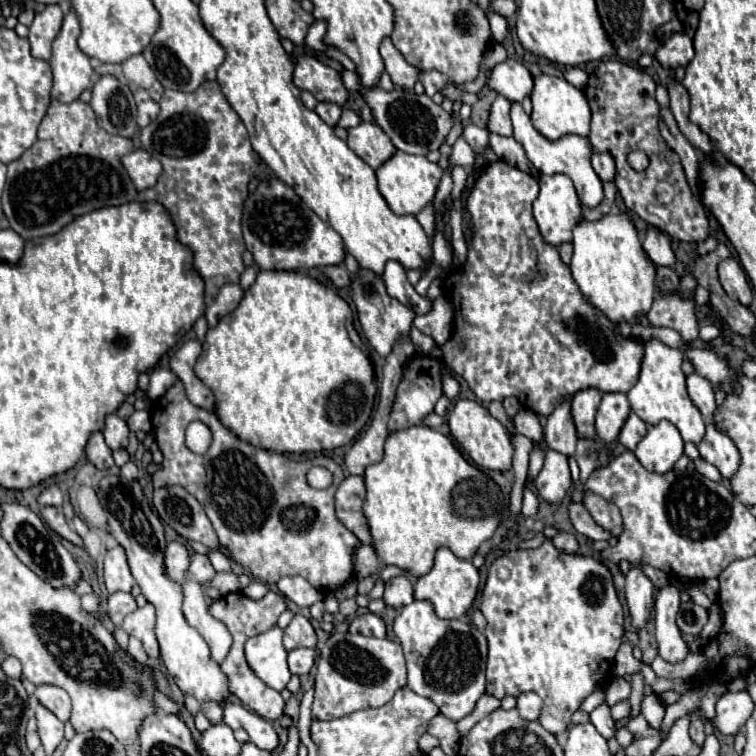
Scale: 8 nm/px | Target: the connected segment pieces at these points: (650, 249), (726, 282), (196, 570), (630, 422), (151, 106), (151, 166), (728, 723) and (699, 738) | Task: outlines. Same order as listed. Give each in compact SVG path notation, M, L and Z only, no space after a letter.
M648 228L642 248L644 248L644 252L648 252L648 258L656 266L674 266L676 264L676 256L670 248L670 238L664 236L664 232L658 228Z
M726 258L718 264L718 276L720 276L722 288L726 290L726 294L732 300L738 300L744 306L748 306L752 302L752 290L748 286L746 274L734 258Z
M192 554L192 560L190 560L190 572L192 572L194 580L200 582L200 584L204 584L206 580L210 580L210 578L216 574L216 570L212 568L208 556L204 556L204 554Z
M632 412L628 416L628 420L626 420L626 424L622 426L622 432L618 436L618 442L624 444L628 450L634 450L636 444L646 436L646 430L648 430L646 424Z
M144 100L138 104L138 116L136 116L136 122L140 128L148 126L160 112L160 106L154 102L154 100Z
M134 150L120 158L128 176L132 178L138 192L152 188L162 172L162 166L156 158L152 158L146 150Z
M726 692L716 702L716 716L712 722L720 734L734 736L746 724L752 712L754 712L754 702L748 692Z
M694 714L692 716L692 724L690 724L690 736L692 736L692 740L696 742L696 744L704 744L704 722Z

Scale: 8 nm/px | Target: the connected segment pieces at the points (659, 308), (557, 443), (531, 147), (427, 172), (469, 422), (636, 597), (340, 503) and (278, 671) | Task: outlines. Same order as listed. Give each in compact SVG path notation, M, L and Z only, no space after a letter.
M684 276L680 280L680 290L676 294L668 294L656 298L650 312L646 314L652 326L668 326L676 330L684 342L694 342L698 338L698 322L694 316L694 296L696 280L692 276Z
M562 398L554 406L552 414L548 416L548 422L544 428L544 442L548 448L562 452L566 456L572 456L576 450L576 440L578 440L578 434L572 420L570 398Z
M516 102L512 104L510 118L512 118L512 126L514 126L514 138L516 138L518 142L522 142L528 160L530 160L542 174L548 174L548 176L566 174L566 176L574 182L574 188L576 188L576 194L578 194L578 200L580 200L582 206L596 208L598 204L602 204L602 200L604 200L602 180L596 176L596 172L594 172L594 168L592 168L592 164L590 164L592 146L590 146L588 138L568 134L568 136L562 136L562 138L556 140L556 142L548 142L548 140L532 126L530 116L526 116L526 112L522 110L522 106L516 104Z
M398 150L386 164L382 164L376 170L376 178L378 178L380 194L384 196L384 200L388 202L392 212L416 216L418 212L424 210L424 206L428 202L434 200L436 188L440 184L440 178L444 176L444 172L446 172L446 168L440 168L436 162L430 162L426 156L414 156L414 154L406 154L406 152Z
M458 400L454 404L454 410L448 414L448 426L452 432L452 438L460 444L460 448L468 454L468 458L478 464L480 468L506 472L512 468L512 456L514 446L510 442L510 436L502 422L498 422L482 404L472 400Z
M630 564L626 574L626 602L632 614L632 624L636 628L644 628L652 606L654 606L654 584L642 572L642 564Z
M346 476L336 490L336 518L350 532L354 532L354 536L360 538L362 544L370 544L370 532L362 514L364 496L366 490L362 476Z
M278 626L262 632L246 642L246 660L256 676L274 690L284 690L290 680L290 670L286 656L288 652L282 646L282 630Z

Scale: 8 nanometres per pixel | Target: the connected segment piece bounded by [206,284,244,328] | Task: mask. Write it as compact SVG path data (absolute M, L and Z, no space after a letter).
M224 284L224 288L220 288L218 296L214 298L214 302L206 308L208 326L210 326L210 328L216 326L218 320L220 320L224 314L232 312L232 310L238 306L238 302L242 300L242 296L244 296L244 292L240 290L238 284Z

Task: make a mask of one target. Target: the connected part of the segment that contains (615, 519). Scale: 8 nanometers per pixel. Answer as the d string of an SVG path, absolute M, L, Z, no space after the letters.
M586 494L584 496L584 506L588 508L588 512L592 514L592 518L606 530L610 530L614 536L620 536L622 532L622 518L620 512L614 504L606 502L604 498L596 496L596 494Z

